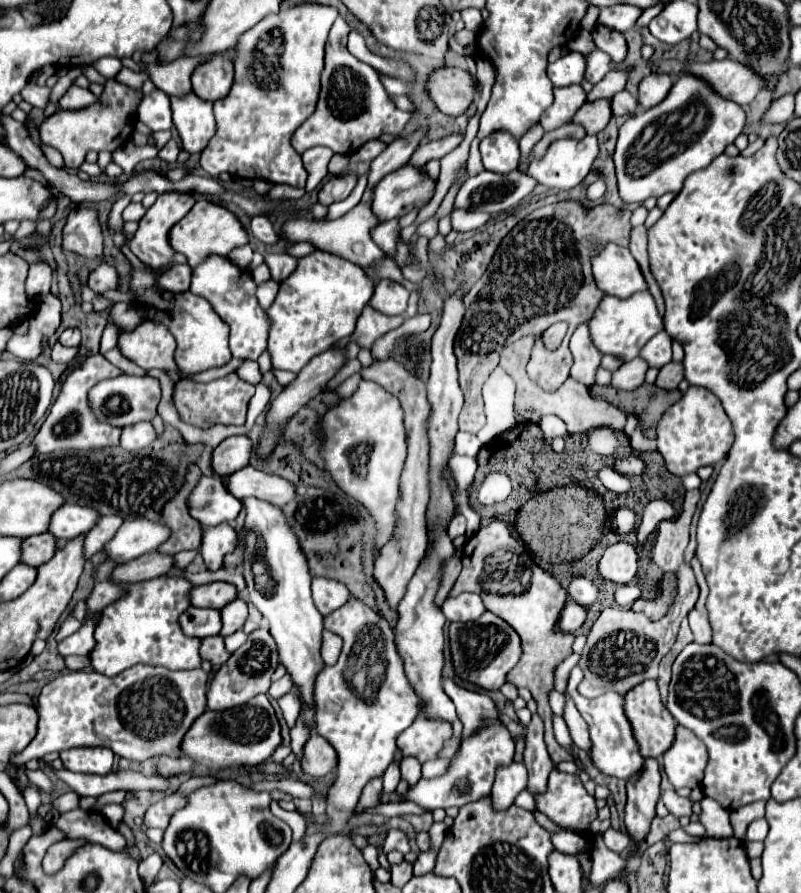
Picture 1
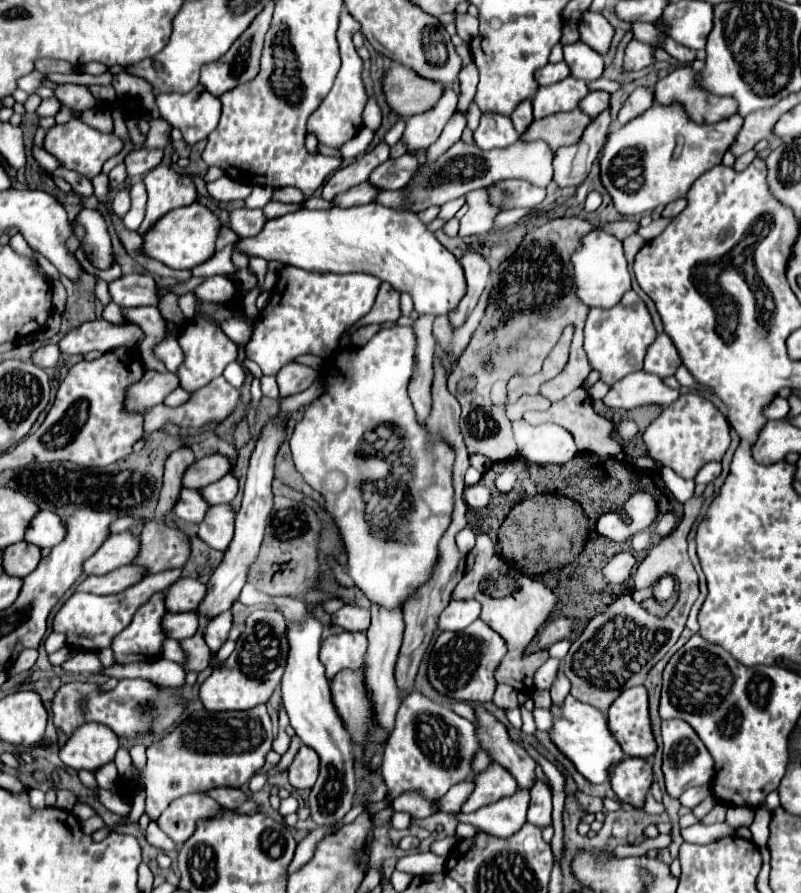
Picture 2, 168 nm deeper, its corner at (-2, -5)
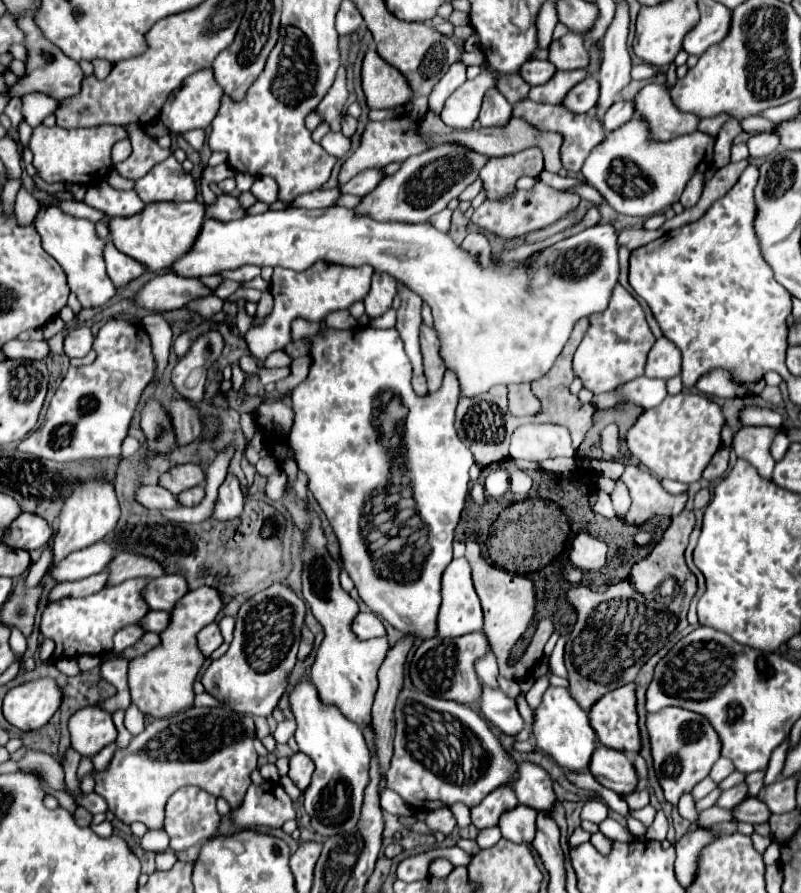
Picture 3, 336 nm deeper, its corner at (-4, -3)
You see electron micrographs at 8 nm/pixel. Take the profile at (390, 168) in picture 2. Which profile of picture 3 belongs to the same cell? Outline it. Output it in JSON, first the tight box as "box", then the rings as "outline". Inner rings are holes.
{"box":[339,168,385,196],"outline":[[[371,168],[371,170],[363,170],[359,172],[355,178],[351,178],[345,186],[339,186],[341,192],[345,194],[357,194],[357,196],[365,196],[369,192],[373,192],[377,188],[377,184],[385,178],[383,168]]]}

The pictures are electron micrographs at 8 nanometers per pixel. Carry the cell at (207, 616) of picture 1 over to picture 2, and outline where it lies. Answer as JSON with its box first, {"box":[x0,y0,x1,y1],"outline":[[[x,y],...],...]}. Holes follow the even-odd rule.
{"box":[161,612,197,640],"outline":[[[183,612],[183,614],[165,614],[161,620],[161,628],[167,638],[181,640],[189,638],[197,630],[197,614],[193,612]]]}

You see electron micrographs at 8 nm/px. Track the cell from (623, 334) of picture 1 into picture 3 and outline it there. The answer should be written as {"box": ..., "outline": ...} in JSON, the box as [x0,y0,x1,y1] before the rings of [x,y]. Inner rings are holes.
{"box":[573,284,655,394],"outline":[[[617,284],[607,310],[589,316],[589,330],[575,352],[573,370],[583,380],[583,386],[589,388],[593,394],[611,392],[619,384],[643,374],[647,352],[653,344],[655,336],[645,320],[639,302],[621,284]]]}

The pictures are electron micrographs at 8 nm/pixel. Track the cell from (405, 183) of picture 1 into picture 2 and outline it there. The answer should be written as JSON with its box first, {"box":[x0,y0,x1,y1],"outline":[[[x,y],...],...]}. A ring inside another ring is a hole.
{"box":[333,182,379,208],"outline":[[[367,182],[357,184],[349,188],[347,192],[341,192],[333,198],[333,204],[339,208],[349,208],[349,206],[359,206],[359,204],[369,204],[377,196],[379,190],[373,190],[373,186],[367,186]]]}

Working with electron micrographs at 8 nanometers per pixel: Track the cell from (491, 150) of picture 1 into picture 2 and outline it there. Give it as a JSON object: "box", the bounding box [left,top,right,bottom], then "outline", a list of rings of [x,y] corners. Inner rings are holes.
{"box":[473,112,519,150],"outline":[[[483,112],[479,128],[475,130],[473,138],[483,150],[491,150],[491,148],[507,148],[515,144],[519,140],[519,134],[513,128],[513,122],[509,116]]]}

